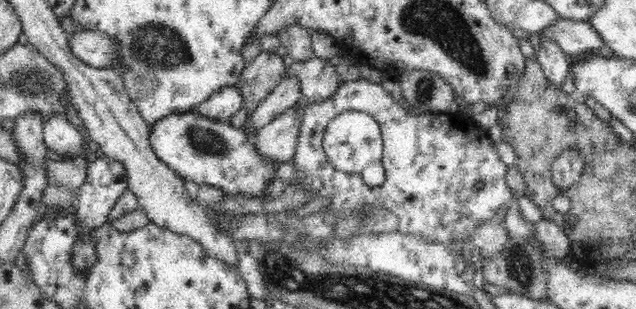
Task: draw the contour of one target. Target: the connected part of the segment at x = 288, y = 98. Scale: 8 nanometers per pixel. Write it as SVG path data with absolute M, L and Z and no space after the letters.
M287 77L287 79L283 79L283 81L279 83L279 86L275 87L275 90L271 92L271 95L269 95L269 97L267 97L263 102L259 103L253 116L247 119L247 123L245 123L247 129L243 129L243 131L246 133L246 131L251 128L255 128L255 130L259 131L263 126L269 125L271 121L275 121L277 116L283 115L287 109L297 106L302 100L303 92L301 92L301 83L299 82L299 79L296 79L295 77Z

